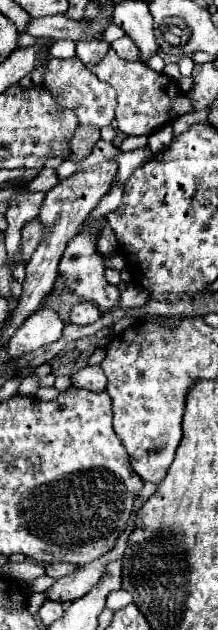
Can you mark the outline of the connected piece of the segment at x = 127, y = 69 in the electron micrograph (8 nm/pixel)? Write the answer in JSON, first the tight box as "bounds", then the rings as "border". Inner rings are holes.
{"bounds":[90,48,192,136],"border":[[[110,48],[108,54],[102,58],[102,62],[96,68],[90,68],[100,80],[108,82],[116,88],[118,94],[118,106],[116,106],[116,122],[118,130],[126,136],[140,136],[140,134],[152,134],[160,126],[170,122],[170,110],[192,110],[192,100],[188,94],[180,92],[178,84],[166,76],[154,72],[144,62],[126,62],[114,54]]]}

